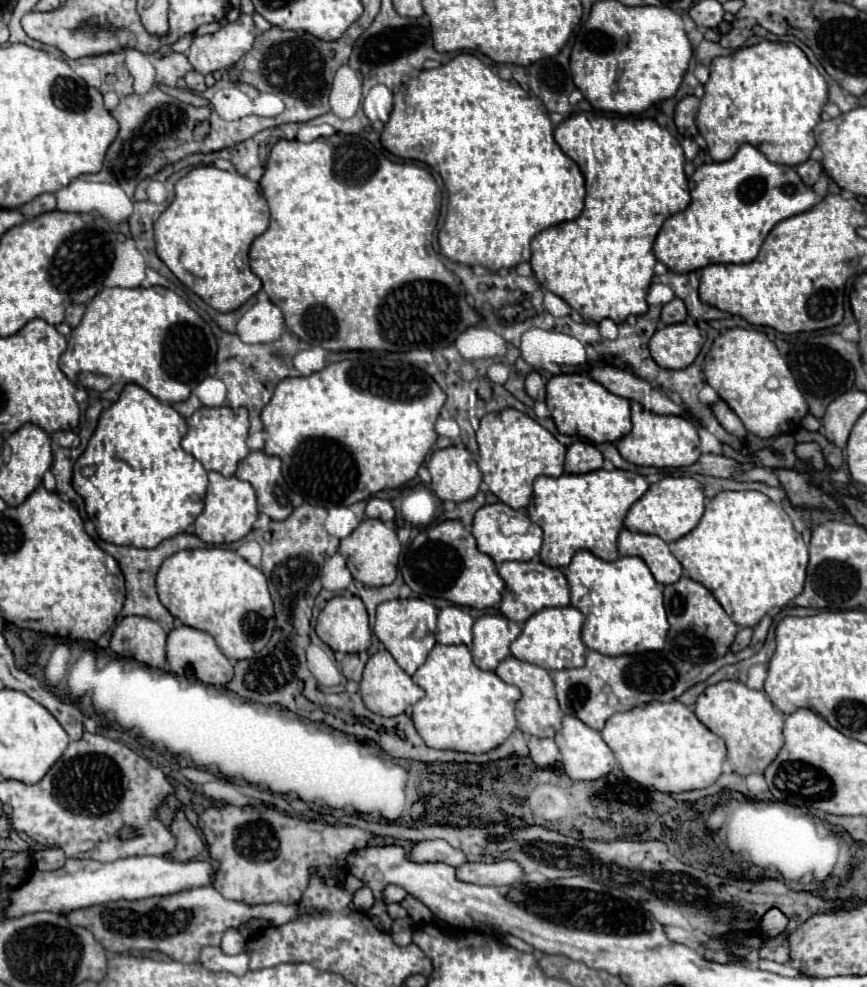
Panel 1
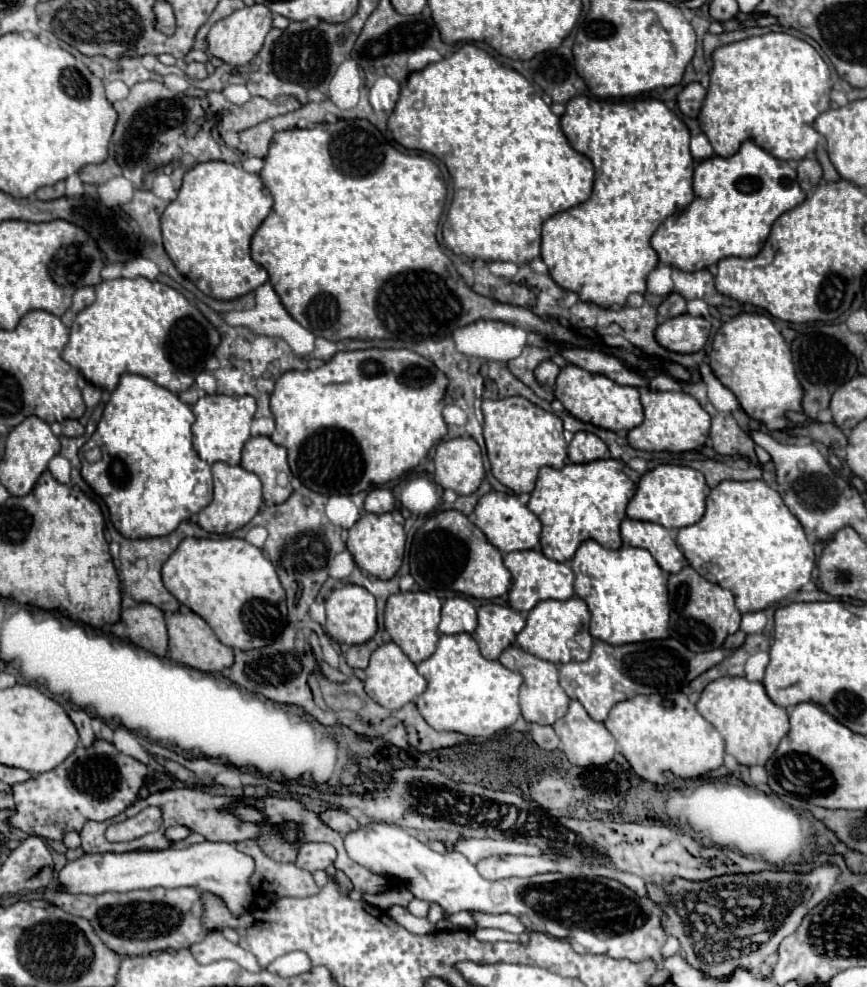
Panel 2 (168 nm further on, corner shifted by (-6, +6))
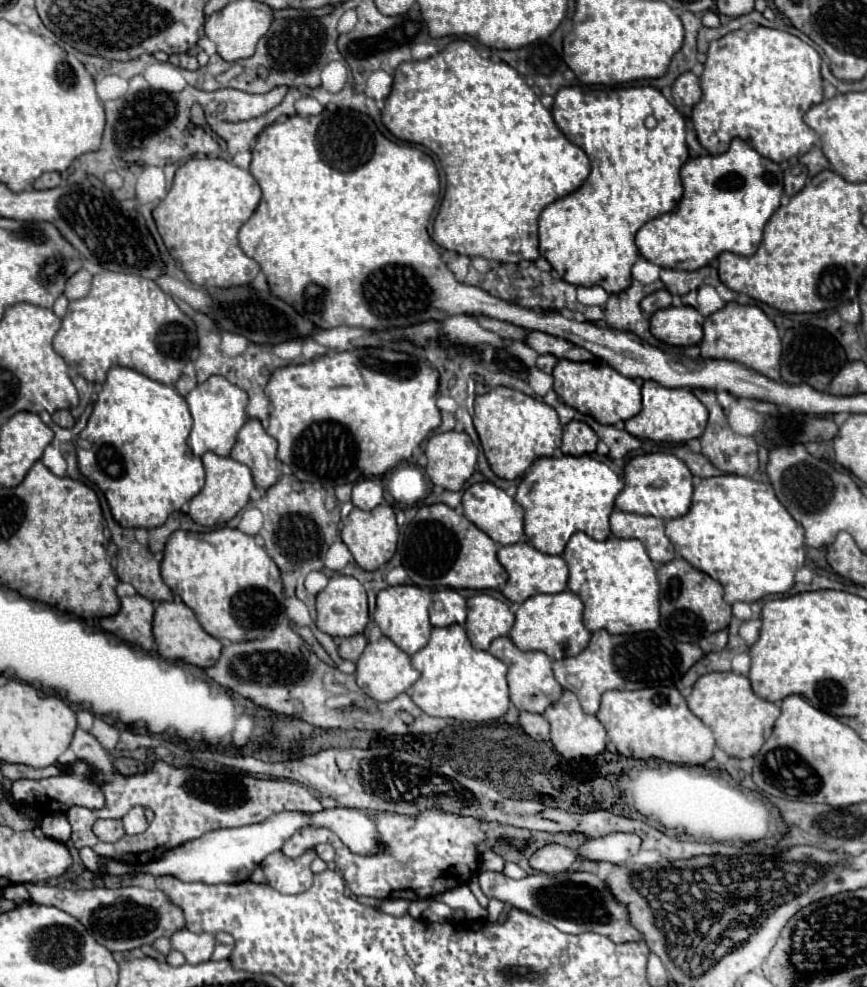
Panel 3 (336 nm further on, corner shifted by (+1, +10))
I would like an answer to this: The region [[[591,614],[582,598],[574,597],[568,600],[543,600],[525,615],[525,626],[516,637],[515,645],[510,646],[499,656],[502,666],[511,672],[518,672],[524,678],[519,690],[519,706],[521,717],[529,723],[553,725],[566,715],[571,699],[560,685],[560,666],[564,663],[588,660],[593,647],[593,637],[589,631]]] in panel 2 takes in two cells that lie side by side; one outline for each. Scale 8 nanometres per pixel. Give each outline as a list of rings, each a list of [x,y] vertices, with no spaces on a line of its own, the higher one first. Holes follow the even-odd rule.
[[[574,597],[568,600],[543,600],[525,615],[525,626],[516,637],[515,645],[520,646],[529,654],[553,662],[564,664],[572,661],[588,660],[593,647],[593,637],[589,631],[591,614],[582,598]]]
[[[518,645],[506,648],[499,656],[499,662],[506,669],[511,672],[518,672],[524,678],[519,690],[519,706],[521,717],[526,722],[553,725],[566,715],[571,699],[560,685],[560,666],[562,664],[558,665],[547,662],[547,660],[541,660],[541,658],[522,650]]]

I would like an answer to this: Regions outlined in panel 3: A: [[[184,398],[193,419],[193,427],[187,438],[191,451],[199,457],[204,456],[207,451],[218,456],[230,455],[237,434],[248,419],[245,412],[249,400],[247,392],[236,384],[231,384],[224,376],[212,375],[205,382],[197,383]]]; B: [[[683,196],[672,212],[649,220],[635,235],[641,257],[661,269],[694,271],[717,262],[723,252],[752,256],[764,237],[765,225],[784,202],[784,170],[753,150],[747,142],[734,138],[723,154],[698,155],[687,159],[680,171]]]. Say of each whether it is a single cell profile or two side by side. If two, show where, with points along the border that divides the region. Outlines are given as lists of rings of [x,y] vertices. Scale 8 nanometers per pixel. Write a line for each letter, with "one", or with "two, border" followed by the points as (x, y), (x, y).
A: one
B: one

